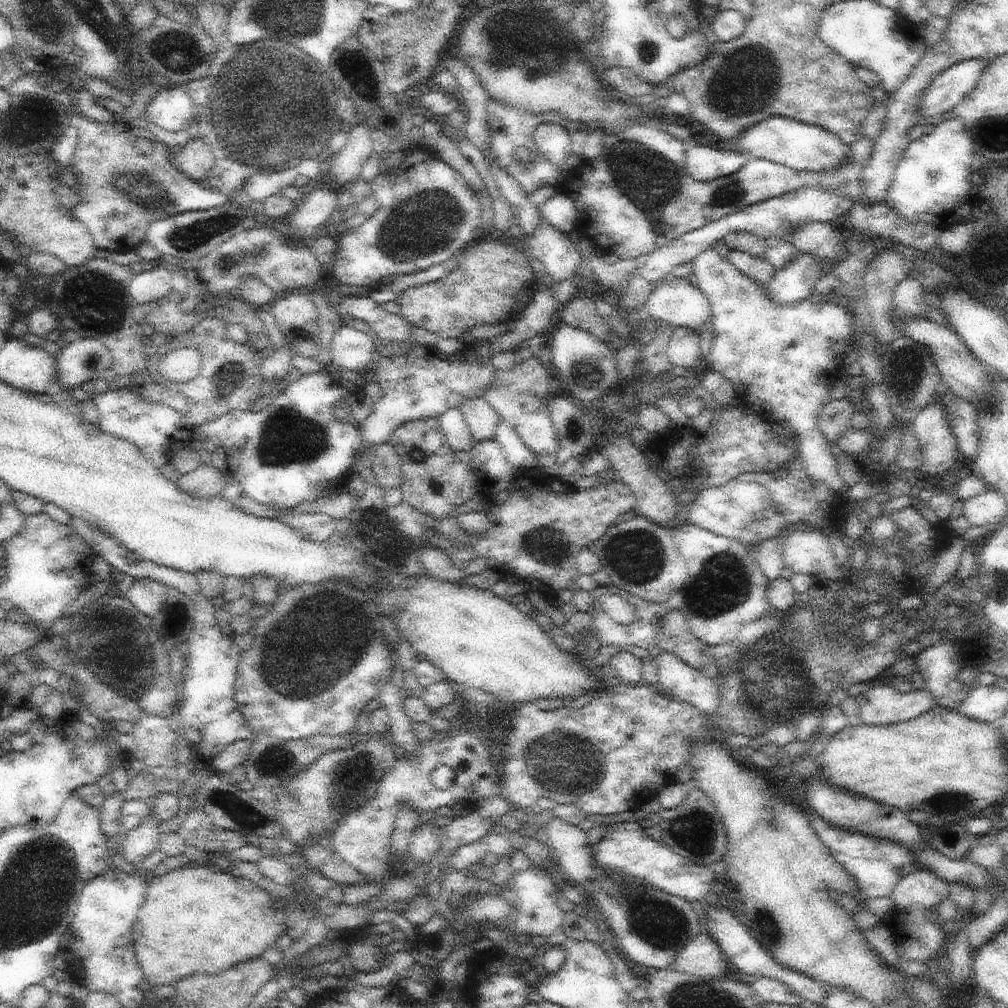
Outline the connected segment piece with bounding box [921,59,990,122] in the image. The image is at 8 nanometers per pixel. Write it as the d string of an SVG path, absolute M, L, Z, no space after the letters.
M972 59L959 62L951 66L937 76L930 85L930 88L922 95L921 105L923 106L923 118L925 122L936 121L940 119L945 112L954 110L970 92L976 88L978 81L981 79L983 72L987 69L988 61L984 59Z

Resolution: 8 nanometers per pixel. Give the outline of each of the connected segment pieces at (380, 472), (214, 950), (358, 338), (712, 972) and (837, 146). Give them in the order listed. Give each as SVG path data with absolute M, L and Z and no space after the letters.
M379 444L372 455L372 470L378 482L386 489L390 490L398 487L401 483L402 469L399 454L395 451L393 444Z
M196 862L170 870L167 874L161 876L152 875L149 877L148 883L149 887L147 888L145 901L142 903L137 919L132 927L132 936L136 958L140 963L144 978L148 980L150 986L162 986L162 984L172 985L196 973L217 975L233 967L236 963L243 963L246 960L264 954L265 950L275 946L276 940L285 931L285 907L283 906L283 900L271 895L266 889L262 889L253 881L242 877L235 877L230 871L214 872L207 865L201 865L200 862Z
M353 324L342 325L330 343L332 366L348 368L360 374L372 371L377 356L372 336L357 329Z
M701 932L678 952L670 968L687 975L716 979L724 976L726 961L716 940Z
M773 116L752 125L743 132L738 144L750 157L768 159L797 171L829 171L842 167L851 154L851 145L844 144L839 136L825 128Z

